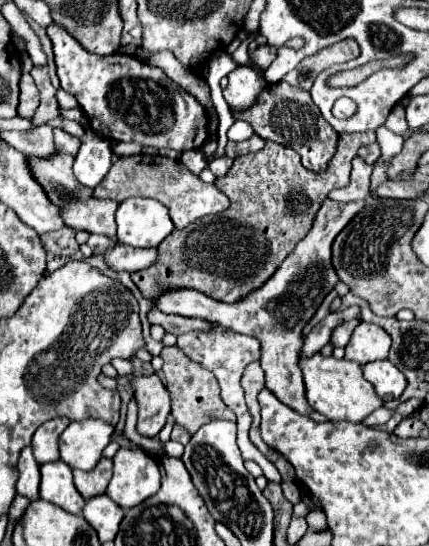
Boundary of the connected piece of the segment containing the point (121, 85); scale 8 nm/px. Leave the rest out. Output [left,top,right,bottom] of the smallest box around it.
[46,23,208,151]

